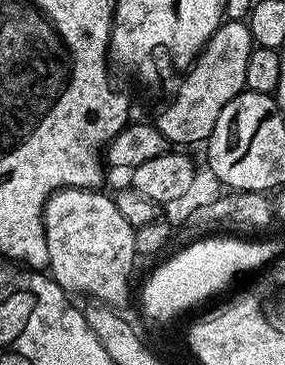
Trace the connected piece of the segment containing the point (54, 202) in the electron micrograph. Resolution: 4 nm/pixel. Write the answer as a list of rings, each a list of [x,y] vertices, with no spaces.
[[[62,188],[46,200],[45,207],[42,209],[42,218],[44,220],[44,234],[48,242],[48,262],[50,263],[49,275],[56,281],[66,293],[79,292],[82,296],[90,296],[91,301],[105,304],[107,306],[122,306],[118,304],[126,304],[130,300],[130,279],[134,276],[134,260],[136,261],[136,253],[134,251],[134,228],[124,218],[124,214],[120,214],[120,210],[116,210],[116,202],[114,196],[108,194],[105,196],[102,190],[93,188]]]

